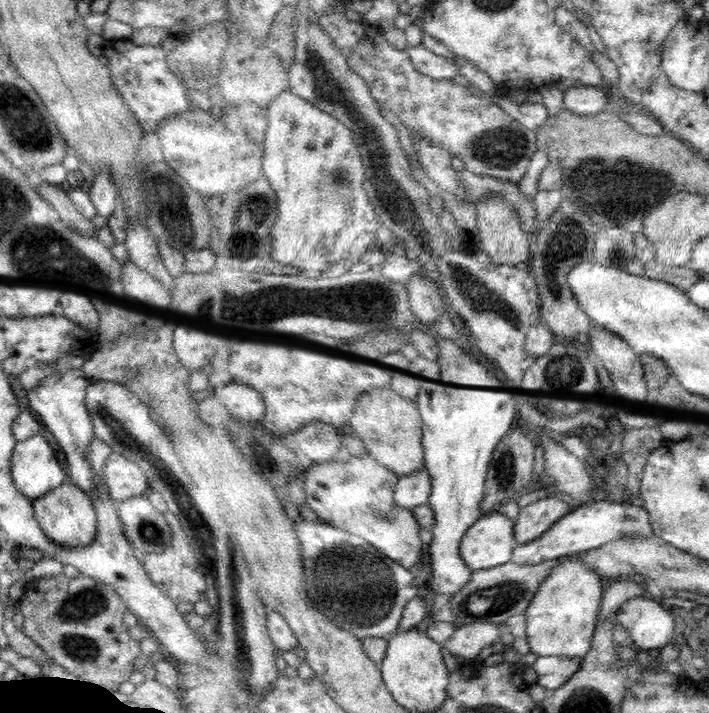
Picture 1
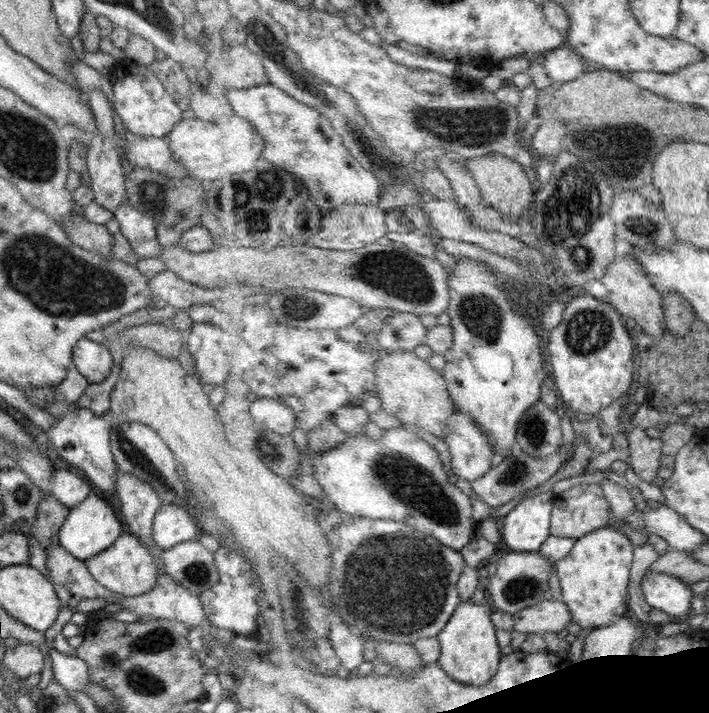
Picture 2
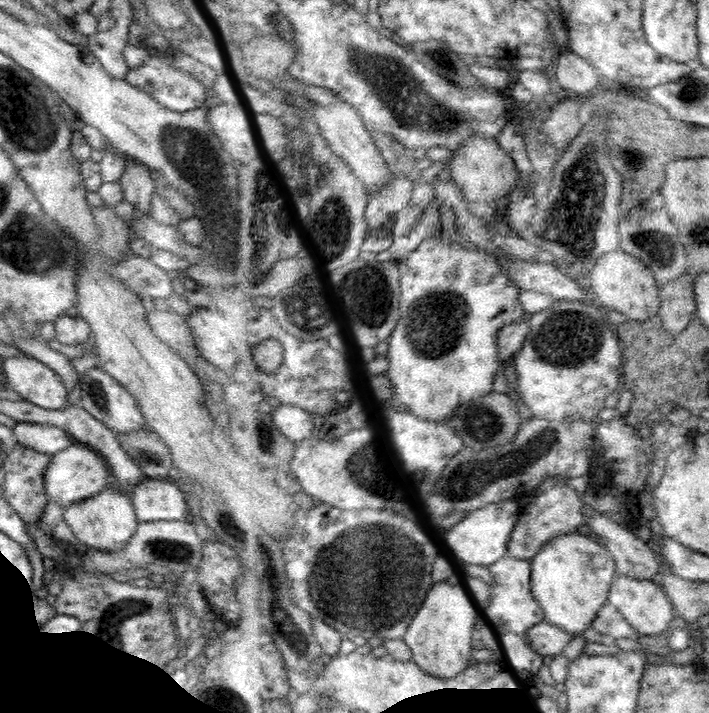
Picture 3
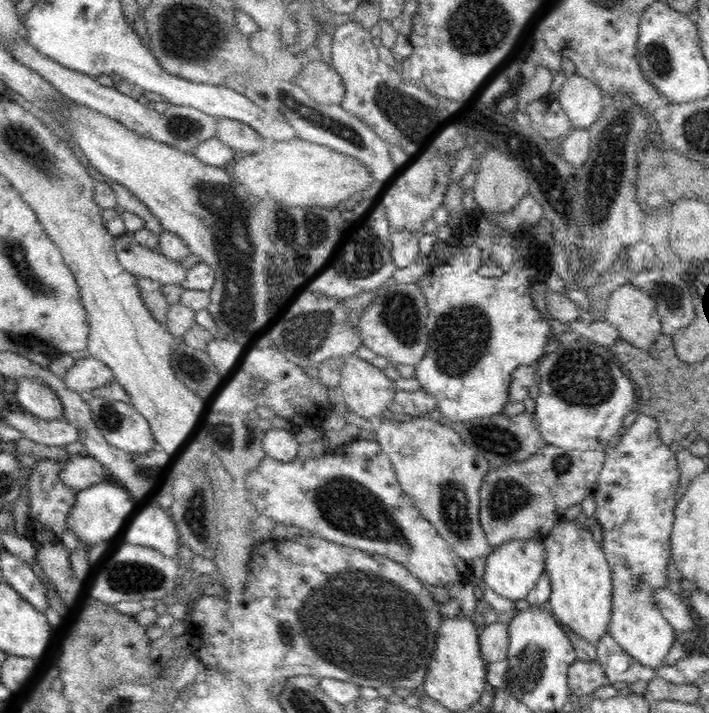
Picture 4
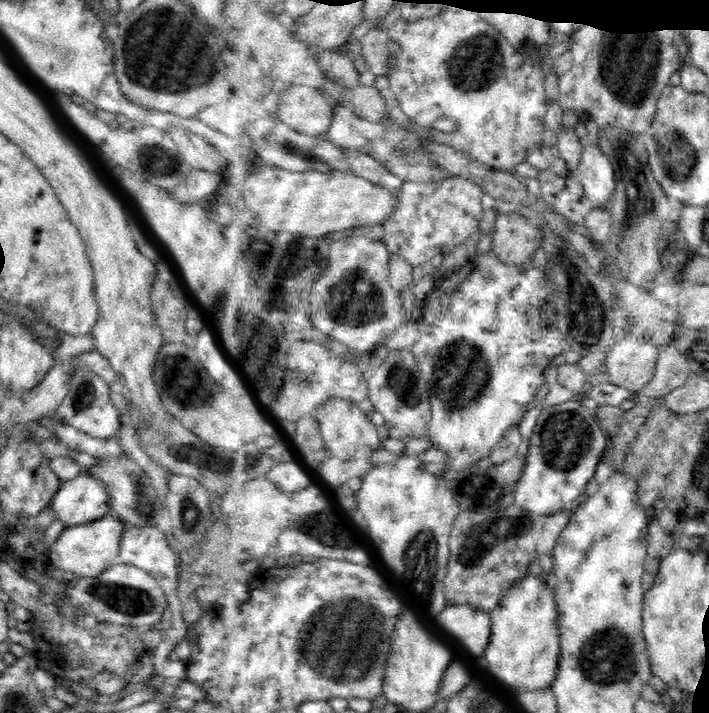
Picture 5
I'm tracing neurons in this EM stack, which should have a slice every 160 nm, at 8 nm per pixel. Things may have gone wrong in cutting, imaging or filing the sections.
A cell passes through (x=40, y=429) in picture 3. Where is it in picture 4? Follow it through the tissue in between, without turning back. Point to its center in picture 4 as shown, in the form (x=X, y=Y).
(x=81, y=472)

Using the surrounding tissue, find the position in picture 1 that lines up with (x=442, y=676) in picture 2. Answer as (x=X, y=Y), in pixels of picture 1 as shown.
(x=385, y=683)

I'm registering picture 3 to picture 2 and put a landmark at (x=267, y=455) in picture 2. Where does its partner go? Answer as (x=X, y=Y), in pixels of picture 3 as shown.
(x=275, y=461)

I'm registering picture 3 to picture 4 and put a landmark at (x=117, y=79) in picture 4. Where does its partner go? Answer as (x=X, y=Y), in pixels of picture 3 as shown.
(x=100, y=26)

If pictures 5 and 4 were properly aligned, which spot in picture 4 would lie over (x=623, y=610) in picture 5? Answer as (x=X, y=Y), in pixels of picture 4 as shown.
(x=658, y=524)

